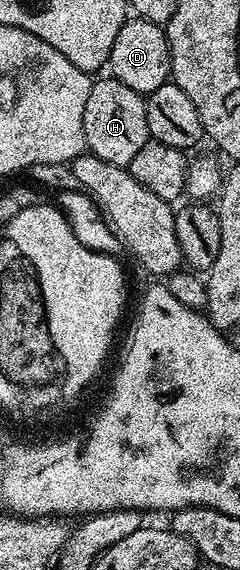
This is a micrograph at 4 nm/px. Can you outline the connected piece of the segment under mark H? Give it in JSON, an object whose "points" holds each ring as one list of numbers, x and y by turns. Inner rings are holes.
{"points":[[97,78,90,89,90,97,86,97,86,109,82,109,85,148,102,157,102,161,110,161,110,165,128,168,138,149,150,142,144,100,145,96,130,89,130,85,122,85,122,81]]}

